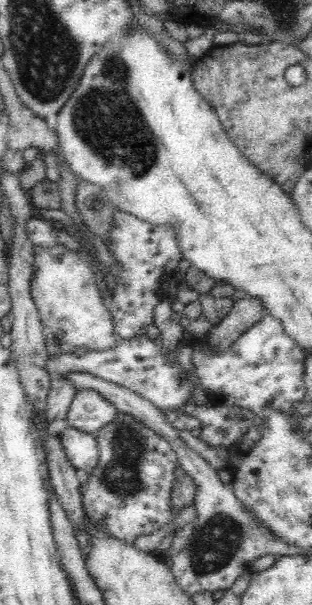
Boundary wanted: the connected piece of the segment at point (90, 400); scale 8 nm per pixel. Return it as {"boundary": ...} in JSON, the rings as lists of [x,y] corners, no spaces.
{"boundary":[[[77,388],[74,403],[69,407],[66,419],[70,427],[94,435],[106,423],[114,421],[118,414],[118,408],[99,391]]]}

